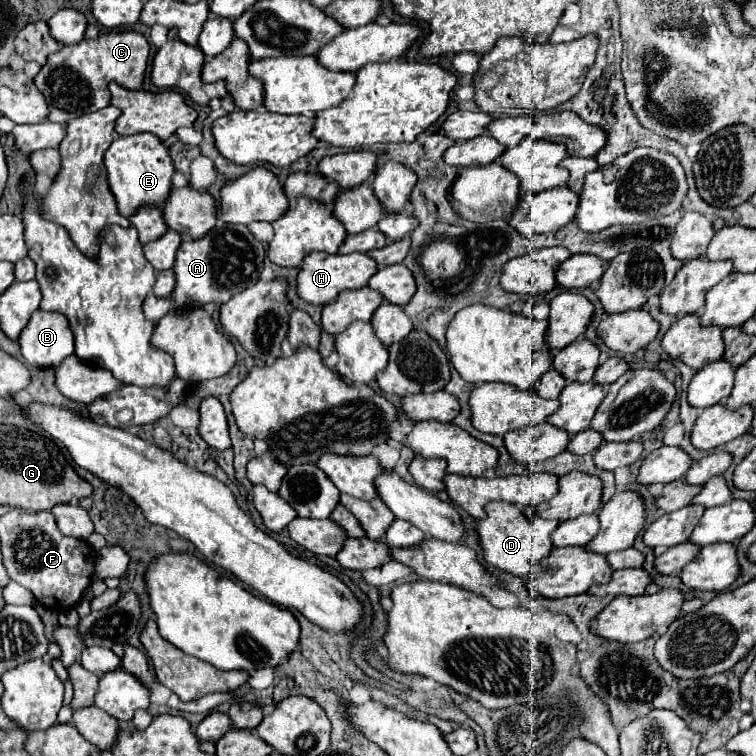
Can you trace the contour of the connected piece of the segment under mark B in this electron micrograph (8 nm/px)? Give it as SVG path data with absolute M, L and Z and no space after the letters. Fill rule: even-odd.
M33 312L29 324L19 336L21 354L31 366L57 368L73 354L73 332L69 320L59 312Z

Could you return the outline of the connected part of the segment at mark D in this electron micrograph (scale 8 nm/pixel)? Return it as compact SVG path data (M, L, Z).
M489 502L487 506L487 518L479 520L477 530L481 538L481 546L485 550L485 562L489 566L501 568L505 572L511 572L521 578L529 578L531 572L539 574L545 568L541 566L541 560L549 556L553 550L551 534L561 524L559 520L545 520L537 514L531 518L523 514L523 510L509 502Z

